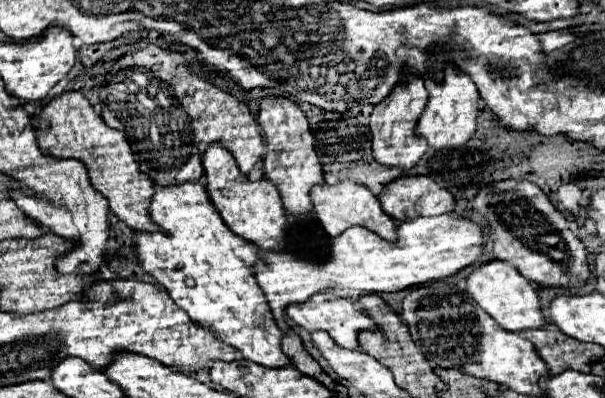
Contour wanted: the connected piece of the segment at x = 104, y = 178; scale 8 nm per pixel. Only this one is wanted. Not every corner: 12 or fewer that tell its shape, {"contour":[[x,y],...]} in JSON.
{"contour":[[82,92],[42,108],[38,146],[74,158],[134,232],[156,232],[154,182]]}

